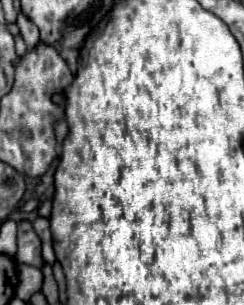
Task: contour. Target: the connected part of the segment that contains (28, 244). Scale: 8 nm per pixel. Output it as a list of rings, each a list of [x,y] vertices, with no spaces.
[[[22,221],[18,225],[18,253],[16,261],[22,265],[42,267],[42,255],[40,255],[40,239],[36,231],[32,229],[32,223]]]

